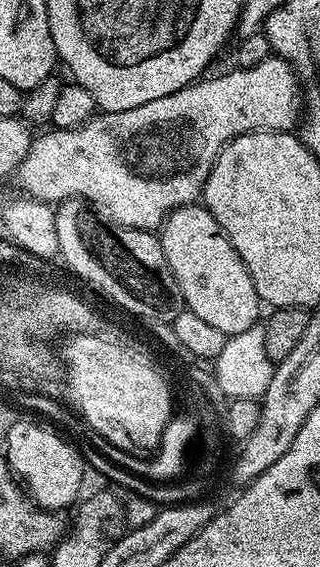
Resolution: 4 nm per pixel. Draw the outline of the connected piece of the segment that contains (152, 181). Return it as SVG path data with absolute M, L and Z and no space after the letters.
M271 57L260 61L260 65L251 67L238 67L227 75L218 75L215 79L199 78L190 84L189 87L180 89L168 97L160 97L156 101L148 101L148 105L140 105L136 109L124 109L123 111L107 111L105 113L95 113L81 123L79 127L67 127L65 129L46 129L42 136L35 138L30 144L28 153L24 161L16 170L16 180L23 187L25 194L32 199L38 199L41 203L57 205L65 199L84 199L88 203L93 203L95 208L100 209L103 216L109 217L113 222L125 227L135 227L141 231L157 232L170 212L181 207L191 206L201 196L208 173L216 161L216 157L222 152L226 144L231 143L238 135L247 135L253 131L288 131L293 132L300 123L300 84L298 76L294 73L294 68L286 59Z

